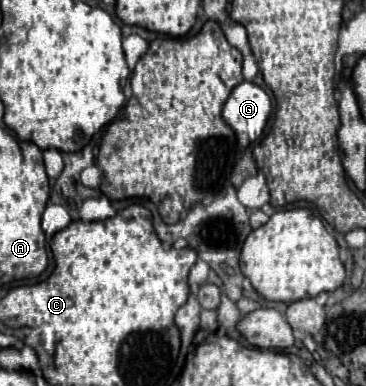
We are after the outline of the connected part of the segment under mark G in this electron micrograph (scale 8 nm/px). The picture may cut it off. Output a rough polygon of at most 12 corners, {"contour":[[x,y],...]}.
{"contour":[[238,84],[222,108],[240,150],[271,116],[268,94]]}

